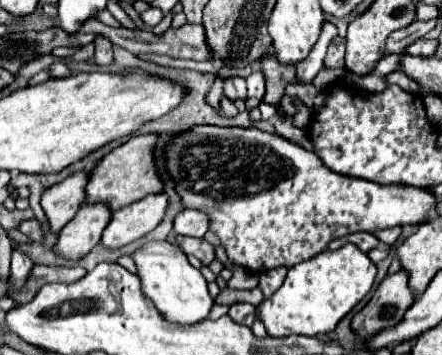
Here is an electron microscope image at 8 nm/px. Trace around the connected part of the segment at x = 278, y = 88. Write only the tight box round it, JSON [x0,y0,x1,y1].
[260,53,298,113]

